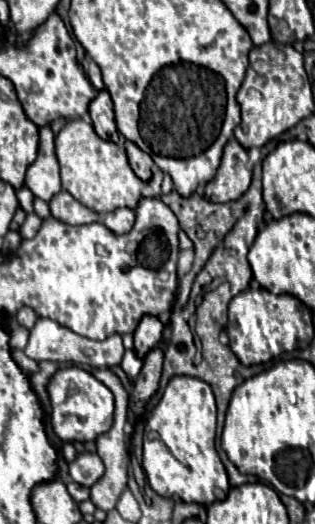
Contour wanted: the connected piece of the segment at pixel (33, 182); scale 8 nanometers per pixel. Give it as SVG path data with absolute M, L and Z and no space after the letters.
M49 126L39 128L39 154L37 160L27 168L25 186L33 192L33 196L49 202L55 194L59 194L61 178L59 178L59 164L55 158L53 148L53 132Z

